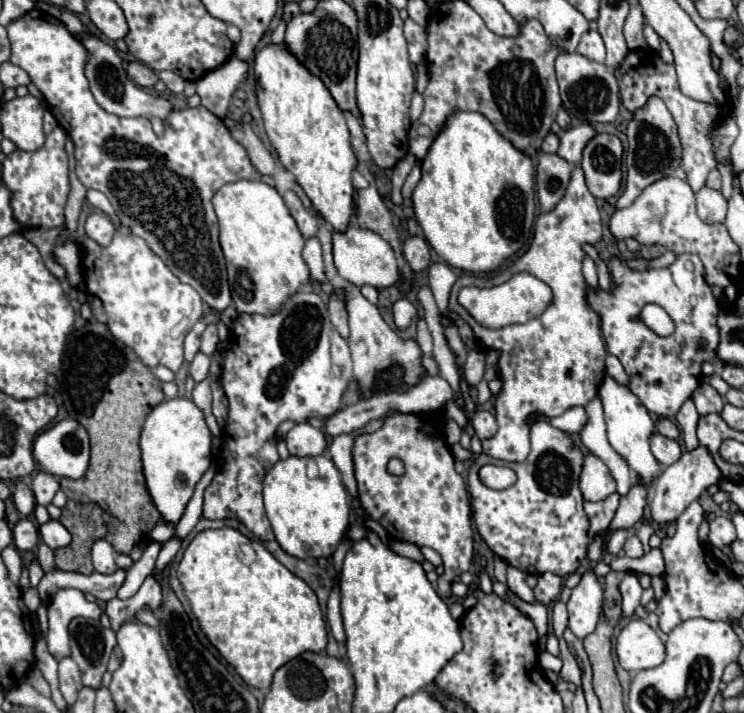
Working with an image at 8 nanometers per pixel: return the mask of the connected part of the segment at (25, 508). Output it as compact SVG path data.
M19 481L19 483L15 485L13 501L15 501L15 507L17 507L17 511L19 511L21 515L29 515L29 513L33 513L33 509L35 509L33 491L31 491L29 485L23 483L23 481Z

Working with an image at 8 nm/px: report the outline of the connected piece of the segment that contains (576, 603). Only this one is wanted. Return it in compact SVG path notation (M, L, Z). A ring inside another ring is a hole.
M587 571L567 601L569 629L573 631L575 637L585 639L595 631L601 607L603 607L603 589L597 583L597 577L591 571Z

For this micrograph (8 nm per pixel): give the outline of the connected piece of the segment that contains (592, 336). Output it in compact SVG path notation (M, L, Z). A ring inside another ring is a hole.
M575 165L571 173L569 187L557 207L543 213L535 221L535 241L529 251L509 265L497 277L481 275L461 275L453 285L449 309L461 313L463 307L457 303L457 295L463 287L493 287L513 277L515 273L527 271L537 279L545 281L553 289L553 303L537 319L529 319L523 325L509 325L501 329L487 329L473 321L473 317L463 311L463 319L473 327L475 337L483 349L499 349L499 369L503 379L503 391L495 401L499 431L491 439L483 439L483 453L501 461L523 461L529 455L529 423L525 421L529 413L543 413L555 417L571 407L585 407L595 399L599 385L605 377L605 357L607 349L599 331L599 317L585 303L585 279L581 273L581 259L585 257L581 245L597 243L601 239L601 217L595 197L585 185L585 175L581 165Z

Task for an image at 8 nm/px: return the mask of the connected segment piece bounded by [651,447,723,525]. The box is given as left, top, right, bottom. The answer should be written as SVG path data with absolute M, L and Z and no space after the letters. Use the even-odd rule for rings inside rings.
M697 447L695 451L685 451L681 455L681 459L675 461L673 465L669 465L657 477L657 481L653 483L653 489L655 489L655 495L653 495L653 501L651 501L651 517L653 517L653 521L659 523L659 525L673 523L689 507L691 501L699 499L699 495L709 485L715 485L721 479L723 479L721 477L721 471L715 467L711 455L707 455L707 449L705 447Z

